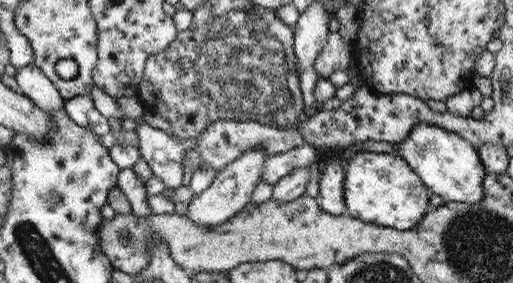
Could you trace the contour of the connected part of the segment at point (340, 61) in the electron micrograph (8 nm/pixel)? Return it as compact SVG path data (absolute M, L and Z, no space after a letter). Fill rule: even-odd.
M332 32L317 55L314 66L320 78L329 78L332 73L346 70L350 62L350 44L340 34Z

